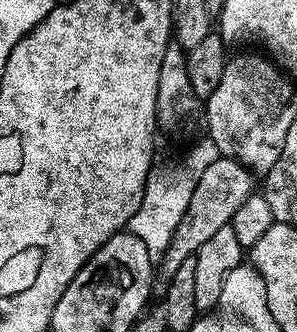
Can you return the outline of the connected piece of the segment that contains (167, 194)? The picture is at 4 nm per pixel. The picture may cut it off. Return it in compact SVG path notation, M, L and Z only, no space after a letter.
M206 135L203 136L202 140L194 147L194 170L186 163L160 164L161 162L159 162L157 165L151 166L150 176L146 179L146 186L150 188L150 191L147 191L145 188L144 197L142 198L142 200L146 202L146 207L140 205L140 209L136 212L138 219L135 219L134 216L131 215L128 224L130 231L138 227L138 231L133 235L140 237L140 241L146 239L144 245L146 246L150 243L148 247L162 247L162 243L168 246L169 243L166 241L166 235L172 237L173 231L170 230L170 227L173 227L173 229L177 227L174 219L184 217L185 210L192 198L193 190L196 189L198 171L211 165L219 157L220 153L219 150L216 149L214 141Z

